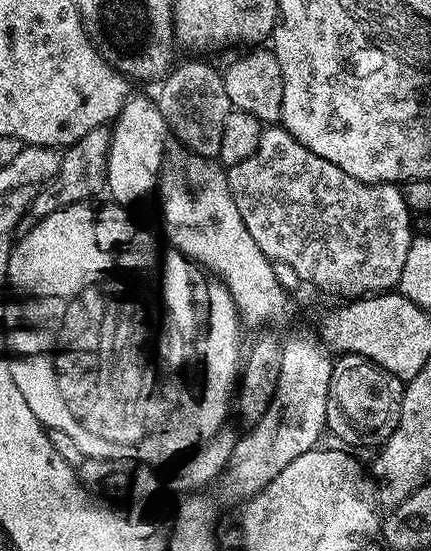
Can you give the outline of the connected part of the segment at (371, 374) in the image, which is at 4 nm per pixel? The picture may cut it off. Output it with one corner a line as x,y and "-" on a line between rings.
347,360
329,380
329,397
325,407
328,427
333,427
353,444
377,444
388,441
397,431
405,384
370,360

